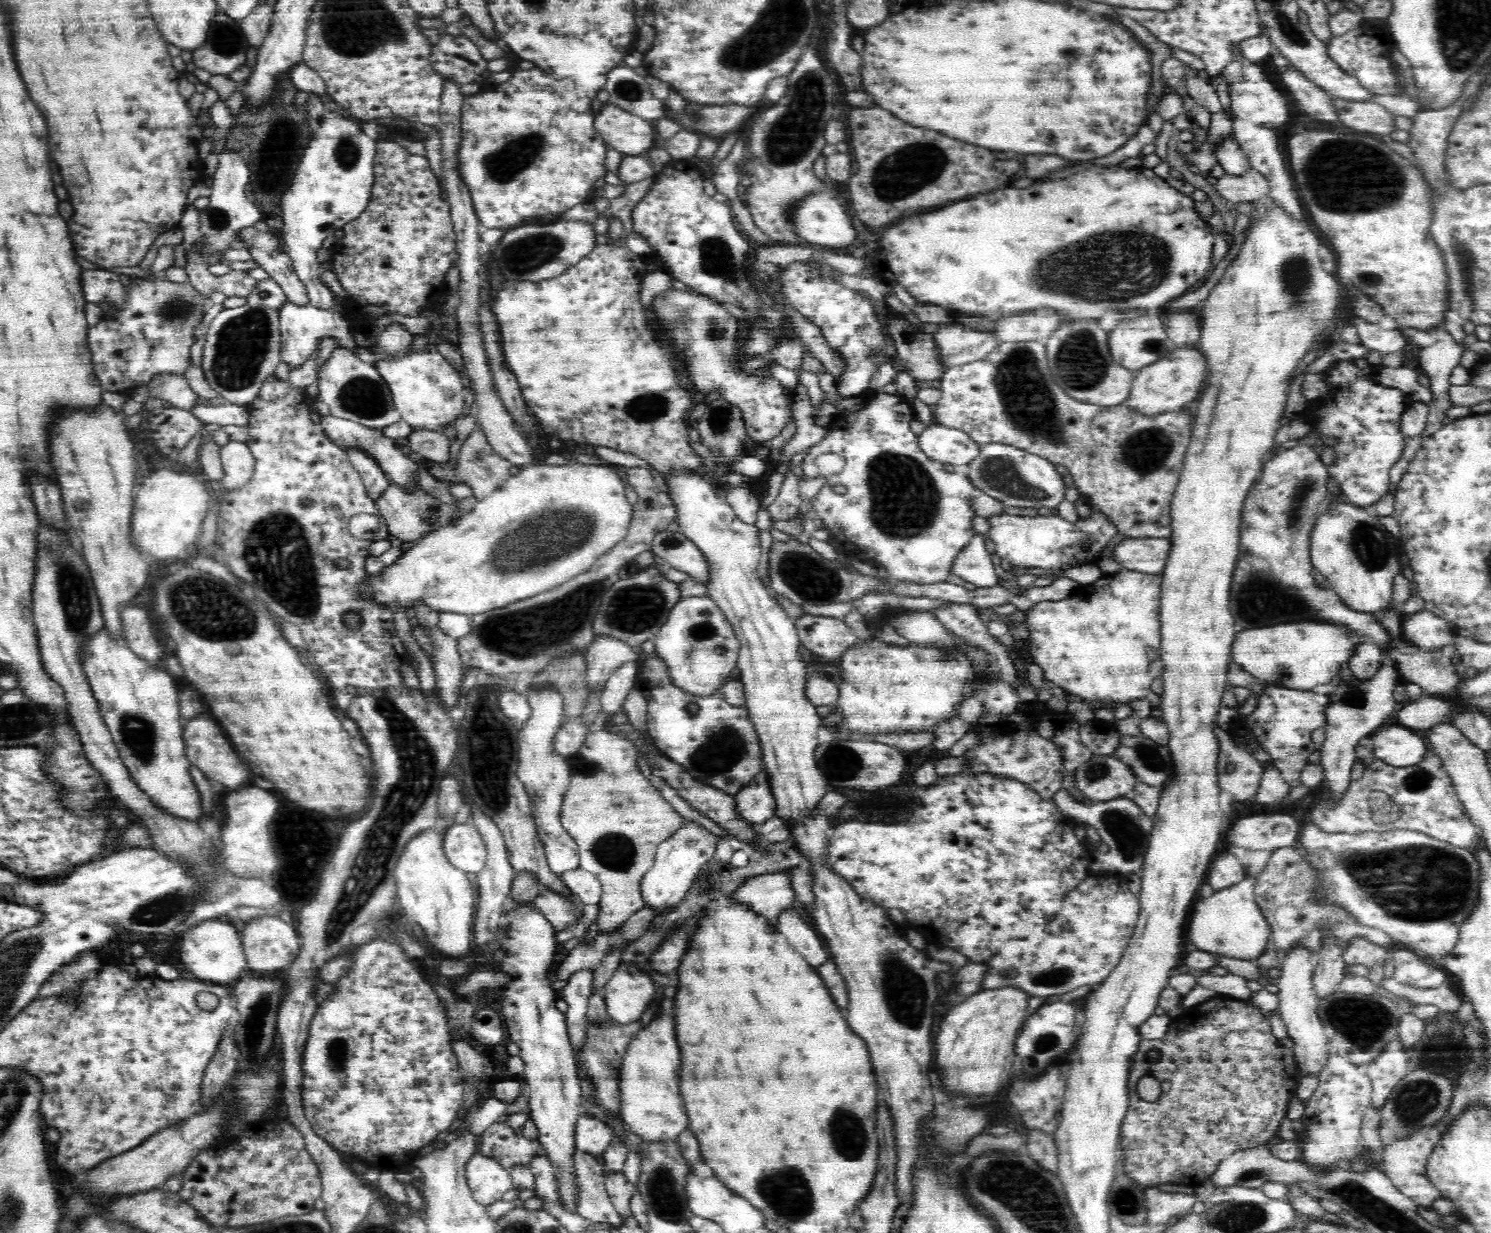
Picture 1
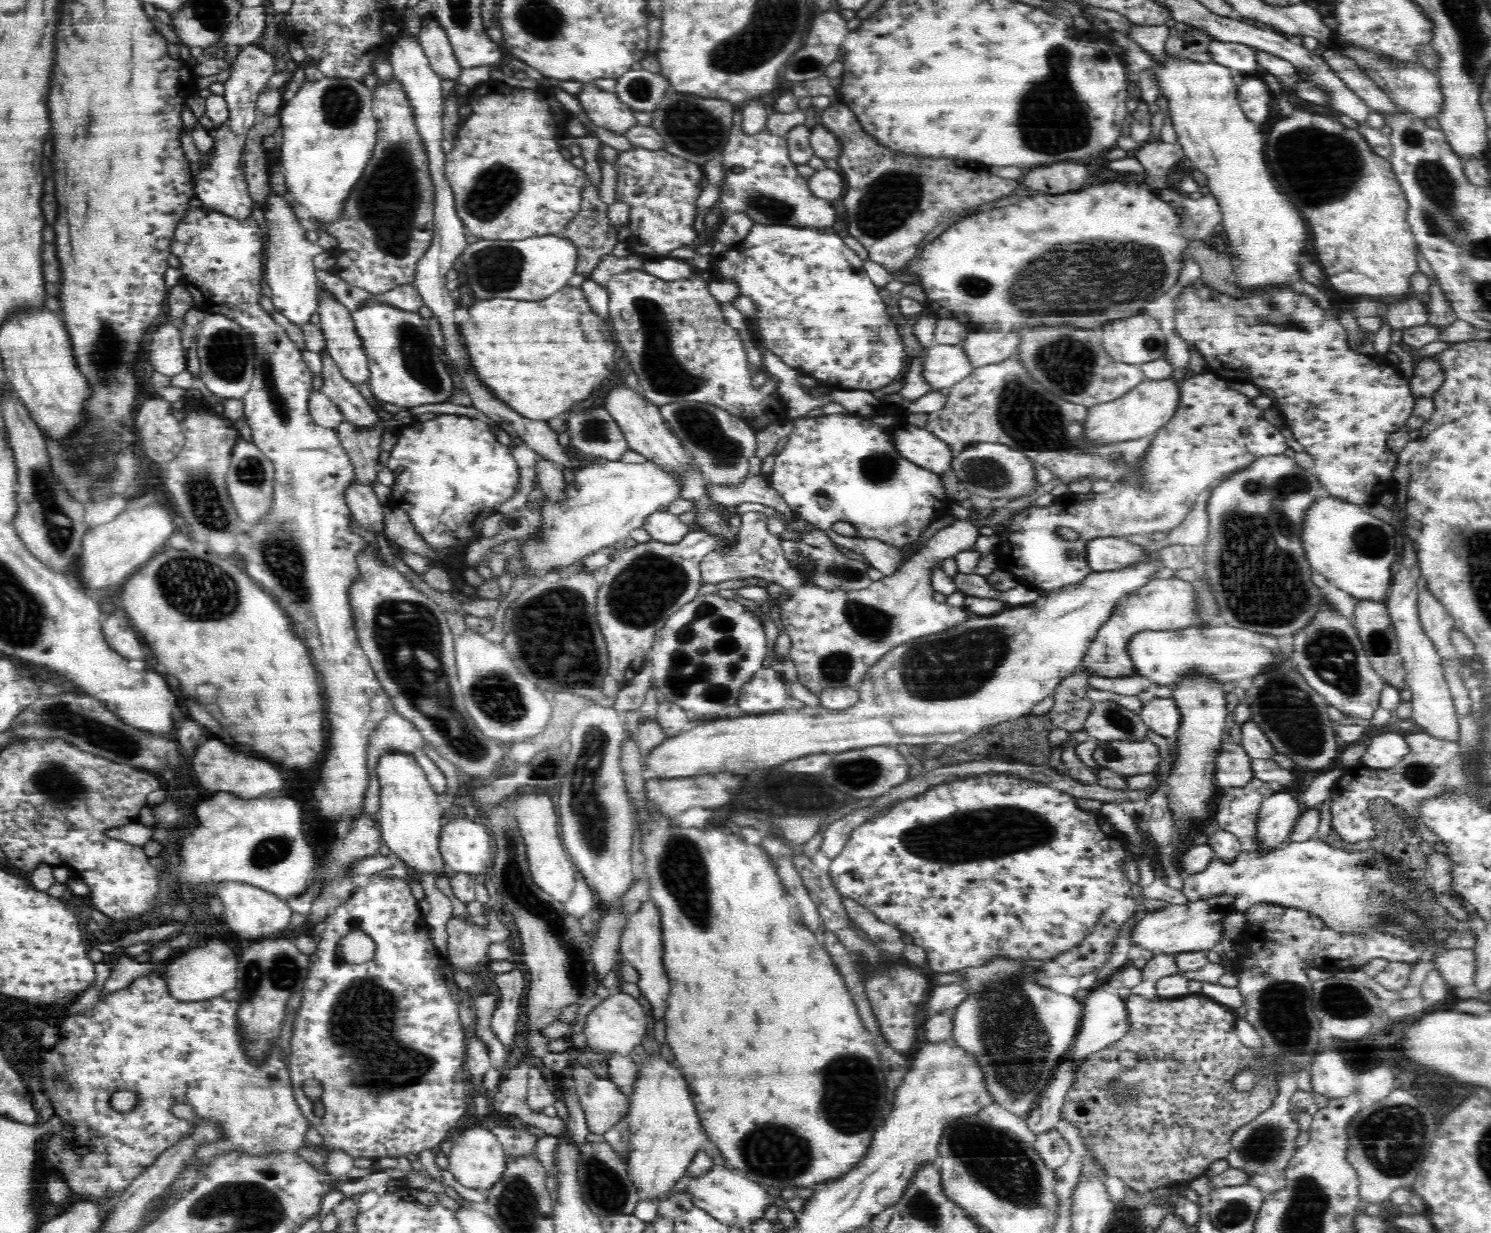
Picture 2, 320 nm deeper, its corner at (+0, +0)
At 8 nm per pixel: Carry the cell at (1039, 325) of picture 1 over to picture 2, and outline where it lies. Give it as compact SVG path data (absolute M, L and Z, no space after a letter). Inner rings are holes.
M1013 327L1005 330L994 328L988 332L970 332L962 344L972 368L1002 362L1017 353L1022 340L1017 332L1018 329Z

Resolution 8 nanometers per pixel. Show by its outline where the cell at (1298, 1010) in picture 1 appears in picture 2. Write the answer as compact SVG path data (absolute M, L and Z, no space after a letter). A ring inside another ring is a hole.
M1326 1046L1324 1051L1316 1052L1309 1071L1316 1094L1330 1099L1344 1098L1357 1092L1356 1072L1346 1065L1342 1054L1334 1046Z

